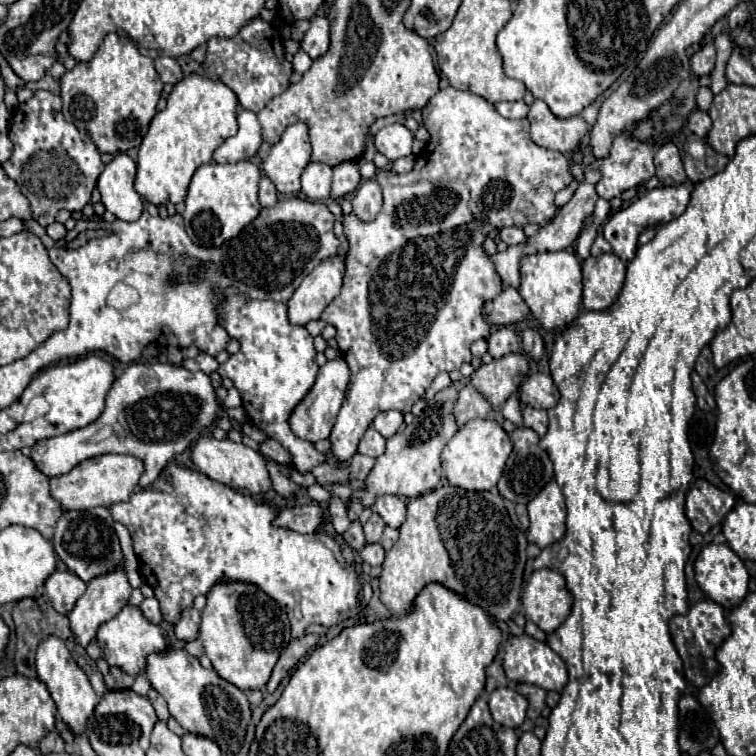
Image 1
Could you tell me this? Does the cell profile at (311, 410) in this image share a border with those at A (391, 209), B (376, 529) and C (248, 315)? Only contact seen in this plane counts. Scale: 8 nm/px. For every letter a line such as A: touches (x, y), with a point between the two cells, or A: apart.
A: touches (345, 393)
B: apart
C: touches (296, 405)

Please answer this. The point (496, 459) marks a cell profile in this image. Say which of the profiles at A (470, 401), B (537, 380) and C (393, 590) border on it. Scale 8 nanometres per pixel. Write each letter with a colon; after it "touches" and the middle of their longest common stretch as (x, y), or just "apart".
A: touches (473, 419)
B: apart
C: touches (471, 490)

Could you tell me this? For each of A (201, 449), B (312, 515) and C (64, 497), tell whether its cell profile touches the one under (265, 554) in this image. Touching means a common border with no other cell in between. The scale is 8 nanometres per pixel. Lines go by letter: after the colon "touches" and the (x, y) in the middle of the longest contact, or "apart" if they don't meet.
A: touches (224, 483)
B: touches (292, 529)
C: touches (123, 501)

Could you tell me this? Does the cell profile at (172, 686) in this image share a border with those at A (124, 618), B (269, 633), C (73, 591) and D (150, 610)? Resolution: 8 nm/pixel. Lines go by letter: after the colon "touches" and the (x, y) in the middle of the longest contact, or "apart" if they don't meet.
A: touches (150, 654)
B: touches (227, 681)
C: apart
D: apart

